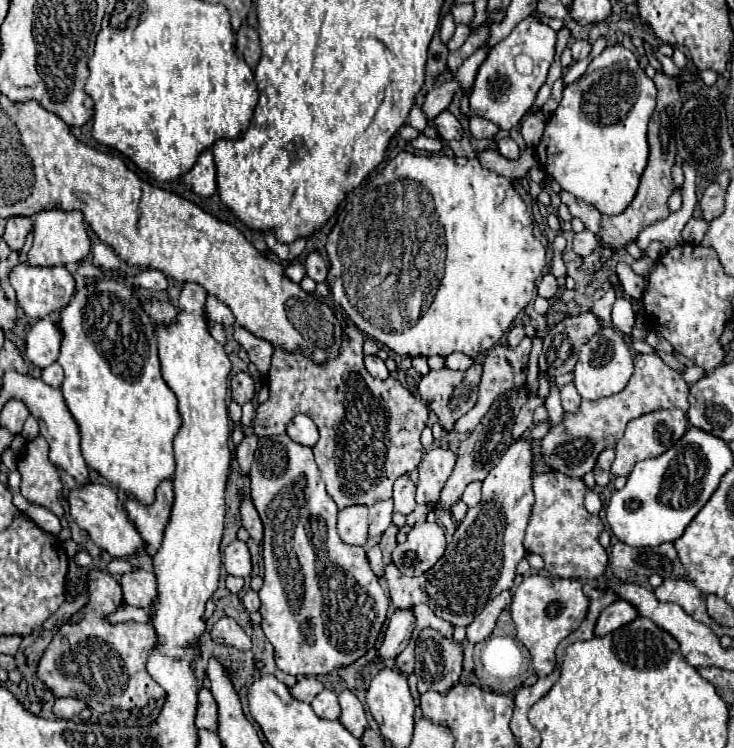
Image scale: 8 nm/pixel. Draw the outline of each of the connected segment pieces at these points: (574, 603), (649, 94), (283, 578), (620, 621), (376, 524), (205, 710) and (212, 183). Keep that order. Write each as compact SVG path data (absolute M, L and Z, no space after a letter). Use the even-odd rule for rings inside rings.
M537 573L523 577L521 585L513 593L511 617L517 629L517 639L529 649L535 673L547 677L555 667L557 645L575 631L585 619L589 601L581 591L581 583L575 579L551 579Z
M611 45L597 55L581 79L567 85L557 111L549 117L541 143L535 147L539 163L561 185L561 189L573 193L577 199L593 205L603 215L623 213L633 201L641 173L647 165L647 123L655 111L657 89L653 81L639 67L635 55L623 45Z
M285 433L283 435L275 435L275 437L263 437L259 439L259 447L255 451L255 461L251 465L249 471L249 479L251 479L251 499L255 509L261 515L263 527L265 527L265 537L263 537L263 561L265 561L265 571L263 571L263 587L259 591L259 599L261 599L261 629L265 633L265 637L269 639L269 643L275 649L275 663L279 667L279 671L295 675L295 677L317 677L317 675L327 675L333 669L339 667L347 667L351 663L355 663L357 659L361 659L369 649L375 647L375 641L381 633L381 627L387 619L387 609L389 609L389 597L385 595L385 591L379 585L377 575L371 571L367 557L365 557L365 549L363 547L355 547L355 545L347 545L339 539L337 535L337 505L335 501L331 501L331 497L325 491L325 485L319 477L317 471L317 463L313 459L313 451L305 445L299 445L295 441L291 441Z
M615 601L601 611L595 625L595 635L605 637L607 633L631 623L635 617L637 617L637 611L627 601Z
M383 499L377 501L375 505L369 507L369 535L383 535L385 529L391 525L391 517L393 517L393 501L391 499Z
M205 687L199 691L199 707L197 707L195 725L199 729L207 729L207 731L217 731L217 725L219 725L217 703L215 703L211 691Z
M211 149L203 151L193 165L193 169L183 177L183 181L203 197L209 197L217 191L217 171L215 171L215 161Z

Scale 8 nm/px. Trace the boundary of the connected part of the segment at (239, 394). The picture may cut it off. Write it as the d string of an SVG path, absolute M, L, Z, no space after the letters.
M239 371L233 379L231 379L231 397L243 405L245 401L251 401L255 395L255 385L253 385L253 379L249 377L249 373L245 371Z

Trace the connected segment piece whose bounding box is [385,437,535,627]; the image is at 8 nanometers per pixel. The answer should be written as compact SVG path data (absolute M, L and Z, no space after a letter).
M517 439L501 461L489 471L483 481L483 499L479 505L471 507L465 519L459 523L453 541L447 545L443 555L445 561L437 561L421 577L405 577L397 567L387 567L387 583L391 593L391 603L397 609L407 609L417 603L429 605L435 615L457 625L469 625L487 605L489 599L497 597L501 591L511 589L515 581L515 567L525 557L523 535L533 509L533 465L535 453L529 439Z

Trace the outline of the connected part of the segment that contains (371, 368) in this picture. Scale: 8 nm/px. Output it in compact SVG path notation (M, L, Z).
M365 355L365 367L377 379L387 379L389 377L389 371L387 371L383 359L379 359L377 355Z

